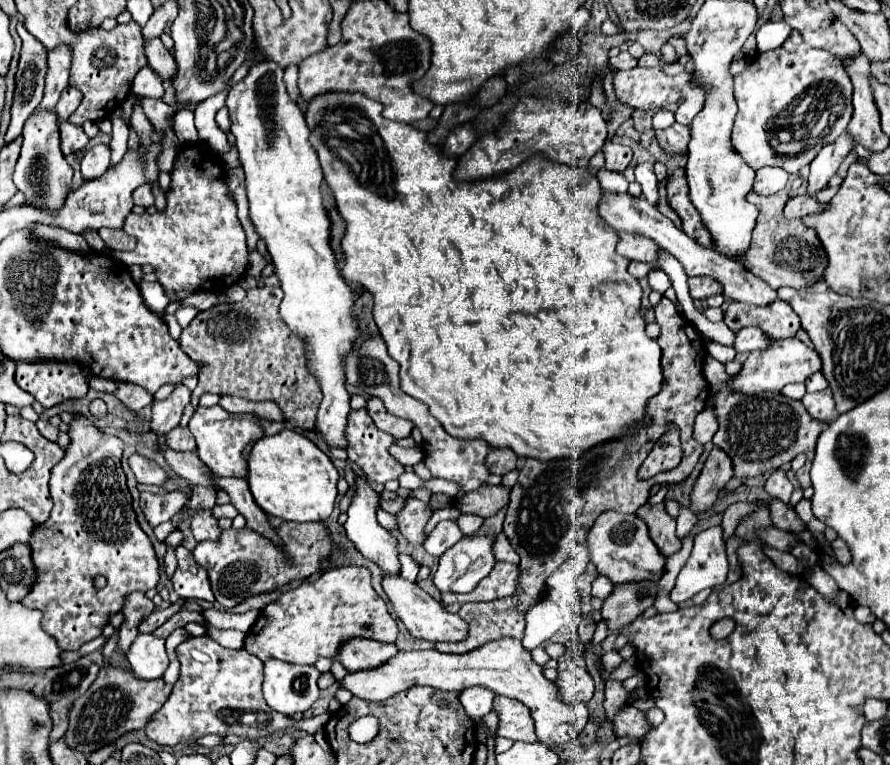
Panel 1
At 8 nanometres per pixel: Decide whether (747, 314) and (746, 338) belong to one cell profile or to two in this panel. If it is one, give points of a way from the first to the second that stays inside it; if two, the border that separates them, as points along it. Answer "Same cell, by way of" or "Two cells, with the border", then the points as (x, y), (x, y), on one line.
Two cells, with the border (735, 333), (739, 332), (742, 328), (754, 327), (763, 330), (771, 339)

